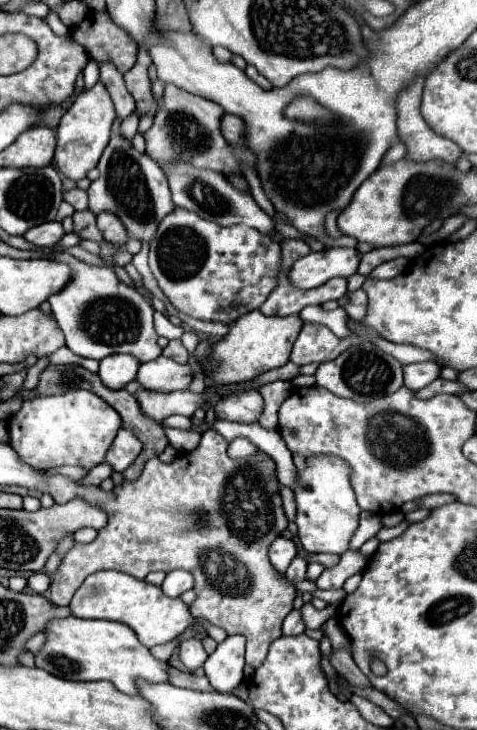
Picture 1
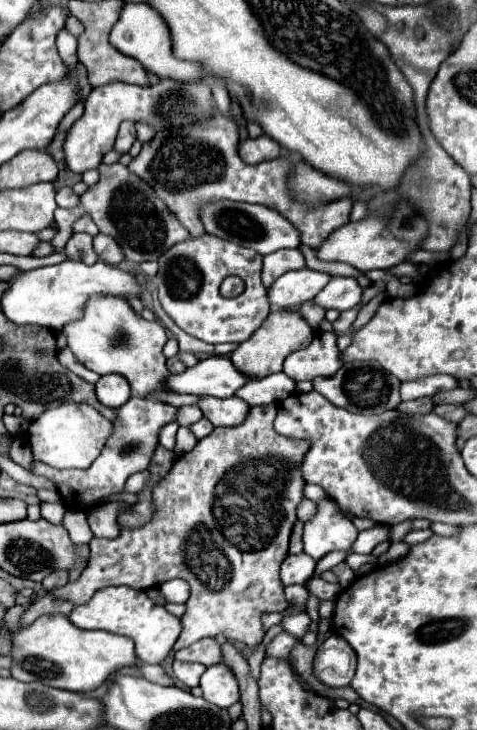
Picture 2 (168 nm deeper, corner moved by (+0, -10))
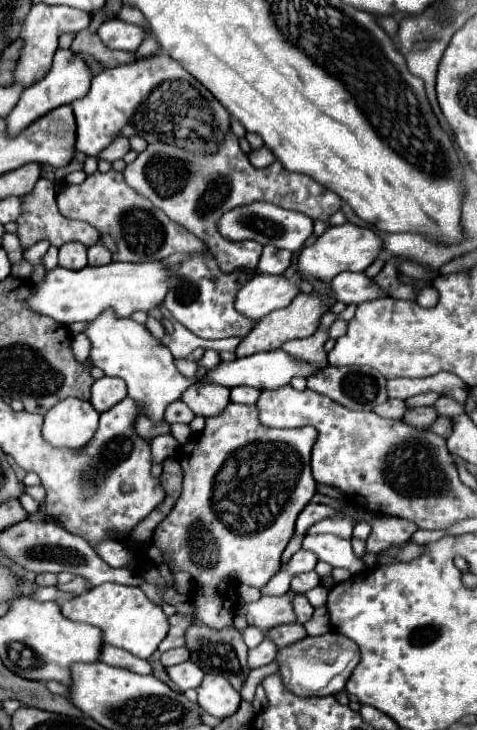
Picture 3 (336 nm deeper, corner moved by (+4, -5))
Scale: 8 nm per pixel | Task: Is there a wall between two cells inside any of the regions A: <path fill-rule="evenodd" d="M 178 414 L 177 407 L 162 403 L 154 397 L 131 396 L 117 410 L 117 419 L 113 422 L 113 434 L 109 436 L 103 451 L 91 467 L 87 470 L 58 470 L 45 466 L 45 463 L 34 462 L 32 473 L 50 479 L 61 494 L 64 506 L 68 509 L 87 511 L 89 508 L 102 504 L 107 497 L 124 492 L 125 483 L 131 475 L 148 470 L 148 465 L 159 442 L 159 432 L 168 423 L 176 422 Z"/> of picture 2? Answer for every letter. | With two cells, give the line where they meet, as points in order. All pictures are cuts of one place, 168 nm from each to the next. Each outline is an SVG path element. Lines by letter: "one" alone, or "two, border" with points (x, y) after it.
A: one

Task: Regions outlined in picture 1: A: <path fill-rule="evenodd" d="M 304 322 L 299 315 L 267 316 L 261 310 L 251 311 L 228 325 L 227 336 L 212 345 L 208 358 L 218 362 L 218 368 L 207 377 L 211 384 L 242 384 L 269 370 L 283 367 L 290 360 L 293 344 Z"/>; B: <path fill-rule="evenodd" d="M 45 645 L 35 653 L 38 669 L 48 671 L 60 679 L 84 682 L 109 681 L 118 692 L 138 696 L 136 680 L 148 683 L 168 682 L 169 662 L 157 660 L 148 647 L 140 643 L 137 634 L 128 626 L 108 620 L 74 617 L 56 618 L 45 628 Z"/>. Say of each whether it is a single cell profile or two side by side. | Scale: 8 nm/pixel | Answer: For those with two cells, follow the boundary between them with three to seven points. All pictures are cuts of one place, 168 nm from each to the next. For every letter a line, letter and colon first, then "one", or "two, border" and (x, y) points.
A: one
B: one

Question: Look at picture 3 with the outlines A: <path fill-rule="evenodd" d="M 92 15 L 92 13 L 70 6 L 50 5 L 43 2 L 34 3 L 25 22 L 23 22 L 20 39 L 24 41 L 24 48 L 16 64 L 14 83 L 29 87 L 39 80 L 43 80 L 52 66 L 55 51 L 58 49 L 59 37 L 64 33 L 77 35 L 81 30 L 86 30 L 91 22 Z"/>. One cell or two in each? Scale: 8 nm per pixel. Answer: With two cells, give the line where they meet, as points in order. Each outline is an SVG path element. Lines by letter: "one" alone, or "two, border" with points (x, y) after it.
A: one

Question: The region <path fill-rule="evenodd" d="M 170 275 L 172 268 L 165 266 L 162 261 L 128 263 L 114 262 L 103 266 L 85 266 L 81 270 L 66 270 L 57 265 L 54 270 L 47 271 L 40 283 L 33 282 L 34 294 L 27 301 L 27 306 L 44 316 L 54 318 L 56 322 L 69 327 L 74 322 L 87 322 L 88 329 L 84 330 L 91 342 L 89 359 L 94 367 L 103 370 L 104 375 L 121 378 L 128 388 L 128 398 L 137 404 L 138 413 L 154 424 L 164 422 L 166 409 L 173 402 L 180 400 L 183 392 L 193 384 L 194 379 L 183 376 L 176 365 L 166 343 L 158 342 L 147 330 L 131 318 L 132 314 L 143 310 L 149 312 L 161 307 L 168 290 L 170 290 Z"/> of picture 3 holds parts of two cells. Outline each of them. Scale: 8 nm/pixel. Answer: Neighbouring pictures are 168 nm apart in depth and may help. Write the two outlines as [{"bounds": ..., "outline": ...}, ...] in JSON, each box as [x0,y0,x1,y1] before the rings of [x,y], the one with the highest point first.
[{"bounds":[27,261,172,327],"outline":[[[162,261],[128,263],[114,262],[103,266],[85,266],[81,270],[66,270],[57,265],[47,271],[40,283],[33,282],[34,294],[27,306],[44,316],[54,318],[56,322],[69,327],[74,322],[90,323],[110,309],[117,318],[129,318],[135,312],[149,312],[161,307],[170,290],[172,268]]]},{"bounds":[84,309,194,424],"outline":[[[107,309],[100,317],[94,318],[94,320],[88,323],[88,329],[84,330],[84,334],[91,342],[92,348],[89,359],[91,359],[94,367],[103,370],[106,376],[124,380],[128,388],[128,398],[131,398],[137,404],[138,413],[154,424],[164,422],[166,409],[173,402],[180,400],[183,392],[193,384],[194,379],[186,378],[179,372],[176,358],[172,356],[166,343],[158,342],[147,330],[146,325],[142,326],[138,322],[133,321],[131,317],[117,318],[113,311]]]}]

